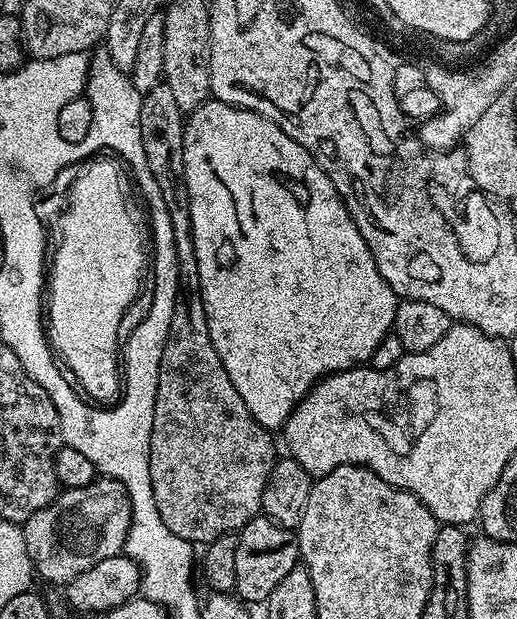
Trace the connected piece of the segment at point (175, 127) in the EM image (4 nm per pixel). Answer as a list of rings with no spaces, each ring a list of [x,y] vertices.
[[[167,85],[151,88],[143,95],[140,123],[144,155],[151,168],[151,176],[163,192],[163,204],[171,216],[171,230],[175,236],[177,252],[177,295],[175,308],[171,312],[169,339],[165,341],[163,356],[159,360],[159,384],[155,392],[155,412],[151,424],[149,445],[149,471],[151,492],[155,492],[155,508],[163,516],[163,524],[183,540],[194,544],[214,542],[224,534],[237,534],[252,518],[261,514],[263,488],[267,488],[267,476],[279,457],[273,447],[274,435],[265,430],[247,412],[243,396],[235,392],[215,344],[211,344],[211,332],[207,332],[207,312],[203,308],[203,296],[199,284],[199,260],[195,260],[195,244],[191,232],[191,204],[187,192],[187,180],[183,168],[183,144],[185,143],[186,115]]]

